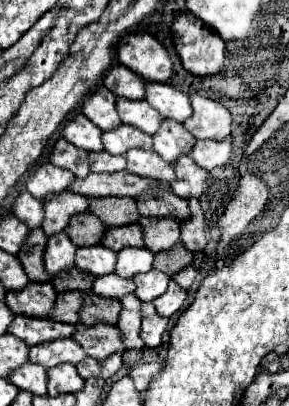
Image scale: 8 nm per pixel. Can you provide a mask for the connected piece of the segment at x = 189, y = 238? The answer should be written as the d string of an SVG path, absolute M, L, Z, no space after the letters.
M190 199L190 219L186 223L180 223L180 239L190 251L204 251L206 237L204 237L204 215L200 209L198 199Z

